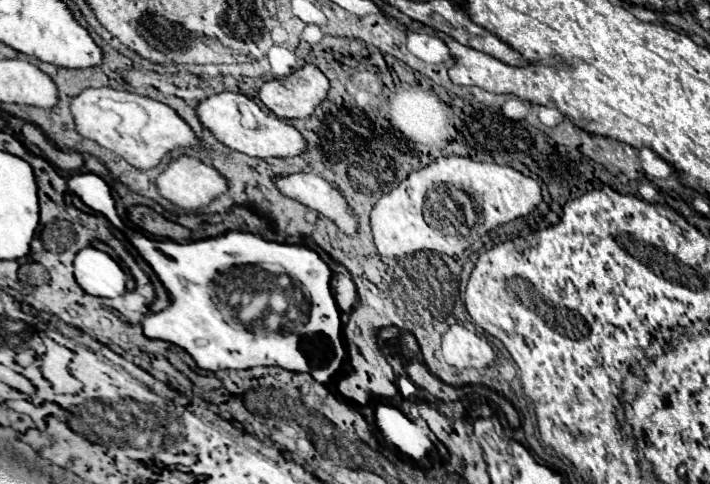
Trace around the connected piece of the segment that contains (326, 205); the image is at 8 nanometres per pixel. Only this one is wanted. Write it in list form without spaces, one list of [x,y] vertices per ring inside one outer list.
[[[304,172],[286,176],[282,174],[274,176],[274,184],[284,196],[298,200],[300,204],[330,218],[346,236],[354,238],[354,234],[358,232],[360,222],[352,208],[348,206],[344,194],[336,190],[330,182],[326,182],[322,176]]]

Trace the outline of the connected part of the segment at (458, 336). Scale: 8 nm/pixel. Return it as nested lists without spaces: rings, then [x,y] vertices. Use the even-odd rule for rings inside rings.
[[[450,326],[442,336],[442,352],[454,368],[488,368],[496,362],[496,354],[486,338],[476,336],[464,326]]]

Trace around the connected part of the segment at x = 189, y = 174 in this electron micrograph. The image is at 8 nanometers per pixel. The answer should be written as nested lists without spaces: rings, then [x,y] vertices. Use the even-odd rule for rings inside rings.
[[[178,156],[156,180],[158,192],[184,210],[196,210],[210,204],[226,190],[226,180],[206,164]]]

